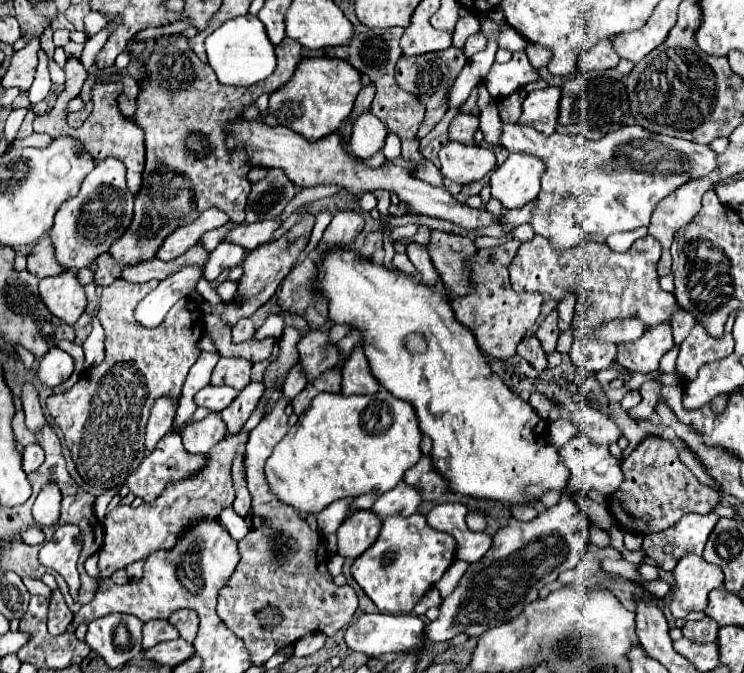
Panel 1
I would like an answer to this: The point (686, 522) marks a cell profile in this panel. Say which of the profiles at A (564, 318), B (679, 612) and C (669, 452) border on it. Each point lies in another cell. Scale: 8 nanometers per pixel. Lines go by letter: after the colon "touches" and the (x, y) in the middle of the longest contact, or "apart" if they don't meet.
A: apart
B: touches (686, 554)
C: touches (677, 521)

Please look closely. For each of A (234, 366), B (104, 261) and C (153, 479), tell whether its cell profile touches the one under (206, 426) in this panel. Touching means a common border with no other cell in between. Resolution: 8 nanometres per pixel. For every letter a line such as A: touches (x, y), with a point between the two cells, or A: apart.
A: apart
B: apart
C: touches (186, 450)

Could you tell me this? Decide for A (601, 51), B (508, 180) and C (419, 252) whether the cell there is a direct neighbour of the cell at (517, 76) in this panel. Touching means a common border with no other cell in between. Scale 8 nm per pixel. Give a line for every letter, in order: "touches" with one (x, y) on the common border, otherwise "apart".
A: apart
B: apart
C: apart

